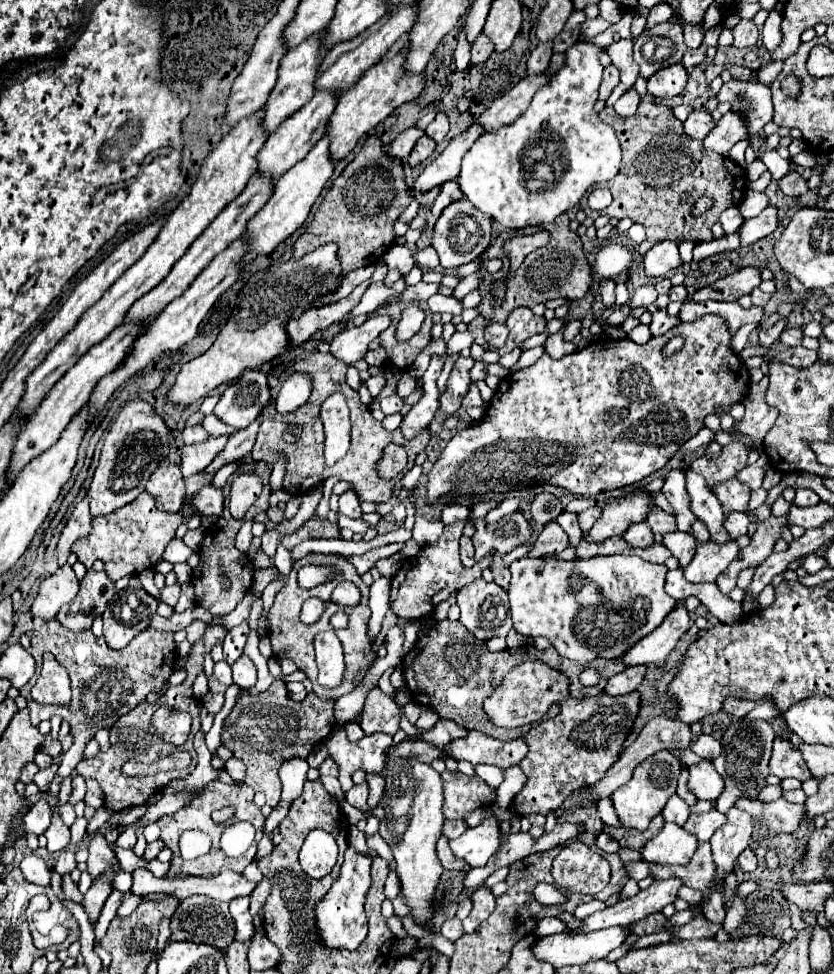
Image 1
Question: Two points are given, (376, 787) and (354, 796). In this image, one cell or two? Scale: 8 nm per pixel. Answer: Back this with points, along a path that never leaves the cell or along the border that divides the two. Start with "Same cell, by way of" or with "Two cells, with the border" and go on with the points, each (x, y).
Two cells, with the border (366, 782), (369, 786), (369, 796), (367, 803), (372, 810)

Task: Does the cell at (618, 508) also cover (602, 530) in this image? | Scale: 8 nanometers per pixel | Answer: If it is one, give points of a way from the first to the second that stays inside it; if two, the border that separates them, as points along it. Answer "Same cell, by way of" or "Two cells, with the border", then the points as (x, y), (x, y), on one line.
Same cell, by way of (614, 520)

